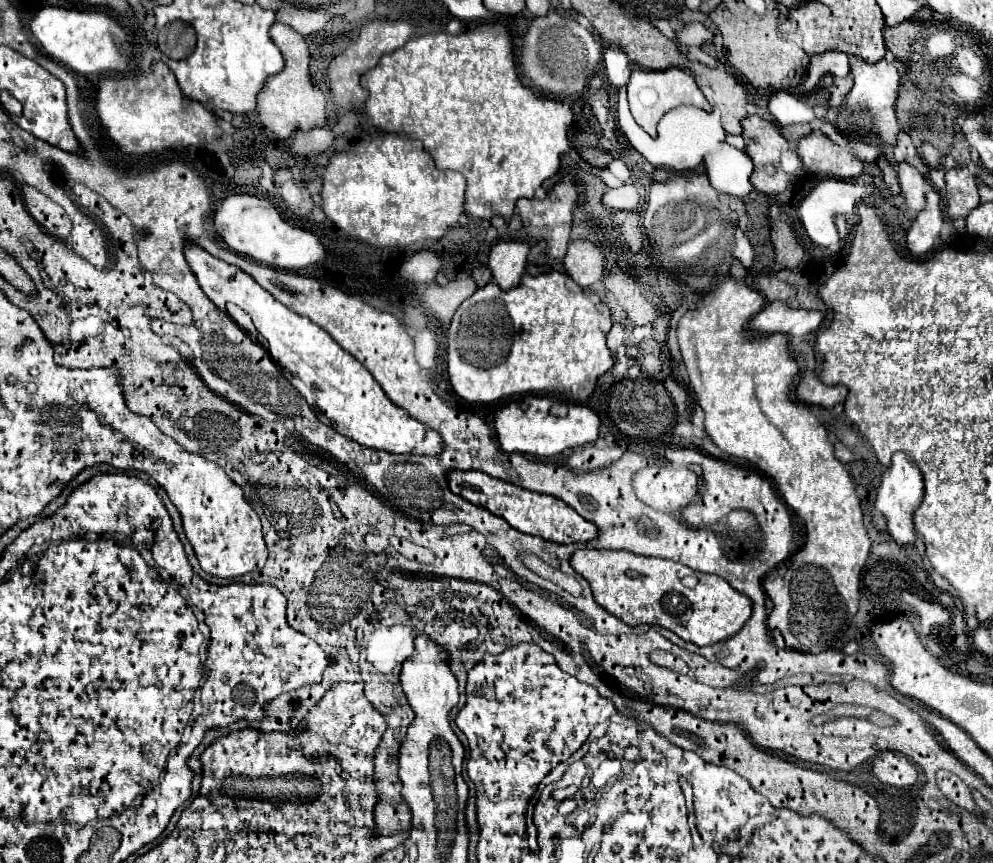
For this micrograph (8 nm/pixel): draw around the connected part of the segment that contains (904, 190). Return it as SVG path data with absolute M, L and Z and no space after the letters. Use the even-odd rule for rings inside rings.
M907 162L897 164L897 180L901 186L901 194L905 196L907 208L913 212L921 212L921 208L925 206L927 180L915 166L909 166Z

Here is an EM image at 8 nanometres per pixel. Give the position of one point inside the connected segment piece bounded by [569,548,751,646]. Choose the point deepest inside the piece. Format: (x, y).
(708, 610)

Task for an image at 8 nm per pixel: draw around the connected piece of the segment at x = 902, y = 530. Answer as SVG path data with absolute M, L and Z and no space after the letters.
M895 452L891 466L883 474L881 488L879 488L877 500L875 500L875 508L887 518L889 534L903 548L915 544L915 540L917 540L915 528L913 528L913 512L915 512L915 508L919 508L921 500L923 500L923 478L921 478L919 468L913 462L909 462L909 458L903 452Z

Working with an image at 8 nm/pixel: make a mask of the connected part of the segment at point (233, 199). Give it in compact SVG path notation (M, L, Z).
M231 194L221 200L215 208L213 226L233 252L279 270L301 270L327 256L327 250L313 232L289 226L269 200L257 196Z

